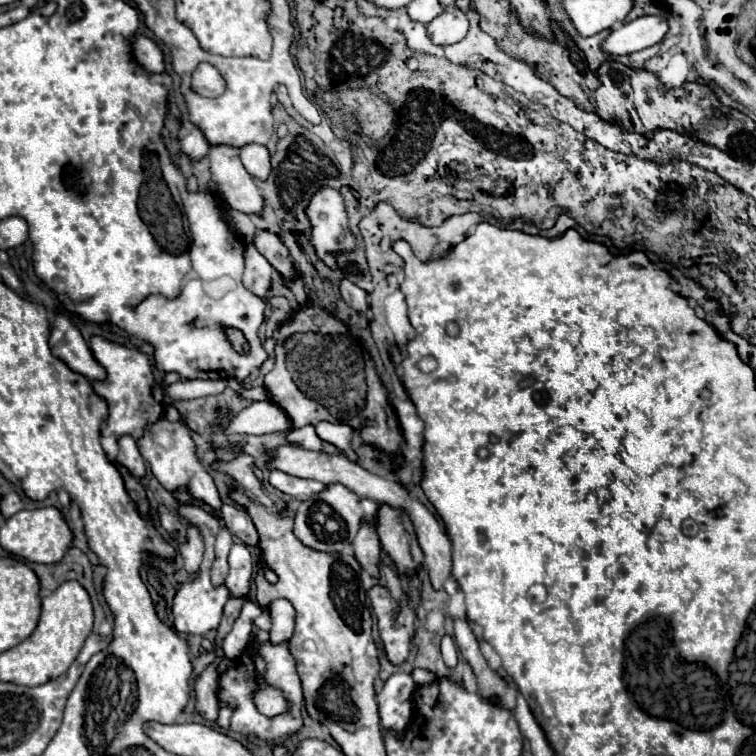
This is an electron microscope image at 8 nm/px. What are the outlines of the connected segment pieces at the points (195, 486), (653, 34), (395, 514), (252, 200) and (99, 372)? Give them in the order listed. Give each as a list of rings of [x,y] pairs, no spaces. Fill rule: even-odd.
[[[161,418],[155,424],[147,424],[147,432],[137,440],[137,446],[139,446],[141,456],[149,462],[153,476],[159,480],[159,484],[163,488],[167,488],[171,492],[171,490],[177,490],[179,486],[189,486],[189,490],[195,498],[201,498],[203,502],[207,502],[209,506],[213,506],[219,512],[219,508],[221,508],[219,492],[213,484],[213,478],[209,476],[209,472],[205,470],[205,466],[199,460],[197,452],[195,452],[195,442],[191,438],[191,430],[183,420],[169,422],[167,418]],[[159,432],[165,432],[169,436],[155,436]]]
[[[641,16],[633,22],[619,24],[603,42],[603,50],[619,56],[645,50],[665,38],[669,30],[665,16]]]
[[[381,504],[377,510],[375,528],[383,550],[391,556],[401,574],[415,572],[423,562],[423,552],[417,544],[413,522],[405,510]]]
[[[211,146],[211,174],[217,184],[219,196],[243,214],[261,214],[265,200],[259,192],[255,178],[245,170],[239,160],[239,148]]]
[[[65,316],[55,318],[49,332],[49,344],[51,344],[51,352],[63,362],[67,362],[71,370],[87,376],[89,380],[105,378],[105,370],[95,362],[85,338],[69,318]]]

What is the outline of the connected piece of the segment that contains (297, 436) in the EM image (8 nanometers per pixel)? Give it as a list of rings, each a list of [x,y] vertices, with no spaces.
[[[303,426],[303,428],[291,430],[291,432],[287,432],[287,438],[289,438],[291,442],[323,442],[323,440],[315,434],[315,428],[313,428],[313,426]]]

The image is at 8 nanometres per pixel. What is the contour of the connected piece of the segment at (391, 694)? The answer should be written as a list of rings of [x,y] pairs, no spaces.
[[[407,672],[391,674],[387,678],[383,690],[377,694],[381,726],[385,730],[393,728],[399,734],[403,734],[403,730],[407,728],[413,716],[413,704],[411,704],[413,690],[415,690],[415,682]]]

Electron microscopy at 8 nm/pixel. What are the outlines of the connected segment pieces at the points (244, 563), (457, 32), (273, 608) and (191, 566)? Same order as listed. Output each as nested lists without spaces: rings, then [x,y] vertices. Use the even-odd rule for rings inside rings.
[[[233,544],[229,554],[229,574],[225,584],[233,596],[249,594],[249,580],[253,576],[253,556],[245,544]]]
[[[449,8],[427,24],[427,32],[435,44],[455,44],[465,38],[469,20],[463,10]]]
[[[275,600],[269,606],[269,614],[273,620],[273,628],[269,632],[271,644],[283,644],[289,642],[293,634],[293,624],[295,624],[295,610],[287,600]]]
[[[195,524],[187,526],[187,540],[183,544],[179,544],[179,554],[183,558],[185,570],[189,574],[195,574],[203,560],[203,540],[201,540],[201,532]]]

